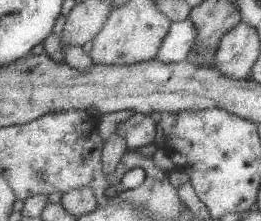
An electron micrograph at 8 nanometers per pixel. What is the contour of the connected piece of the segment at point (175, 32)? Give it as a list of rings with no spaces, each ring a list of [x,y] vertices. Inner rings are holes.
[[[188,17],[185,20],[172,22],[154,59],[163,63],[183,61],[194,39],[195,30]]]

